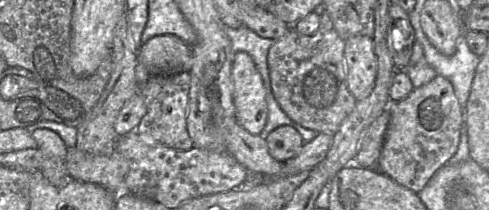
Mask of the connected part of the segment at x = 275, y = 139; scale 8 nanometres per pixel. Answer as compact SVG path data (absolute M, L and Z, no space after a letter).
M280 126L266 138L270 155L277 161L285 163L297 156L304 145L300 133L291 126Z

